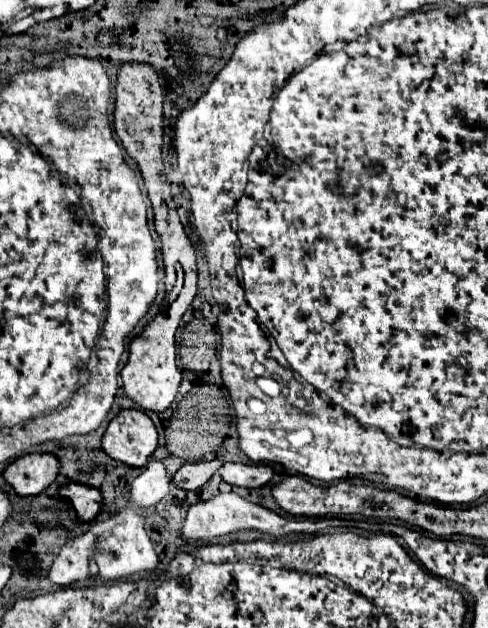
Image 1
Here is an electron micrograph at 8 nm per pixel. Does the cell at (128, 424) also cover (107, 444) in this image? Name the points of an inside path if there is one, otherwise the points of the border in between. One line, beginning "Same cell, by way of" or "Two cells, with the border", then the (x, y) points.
Same cell, by way of (120, 437)

